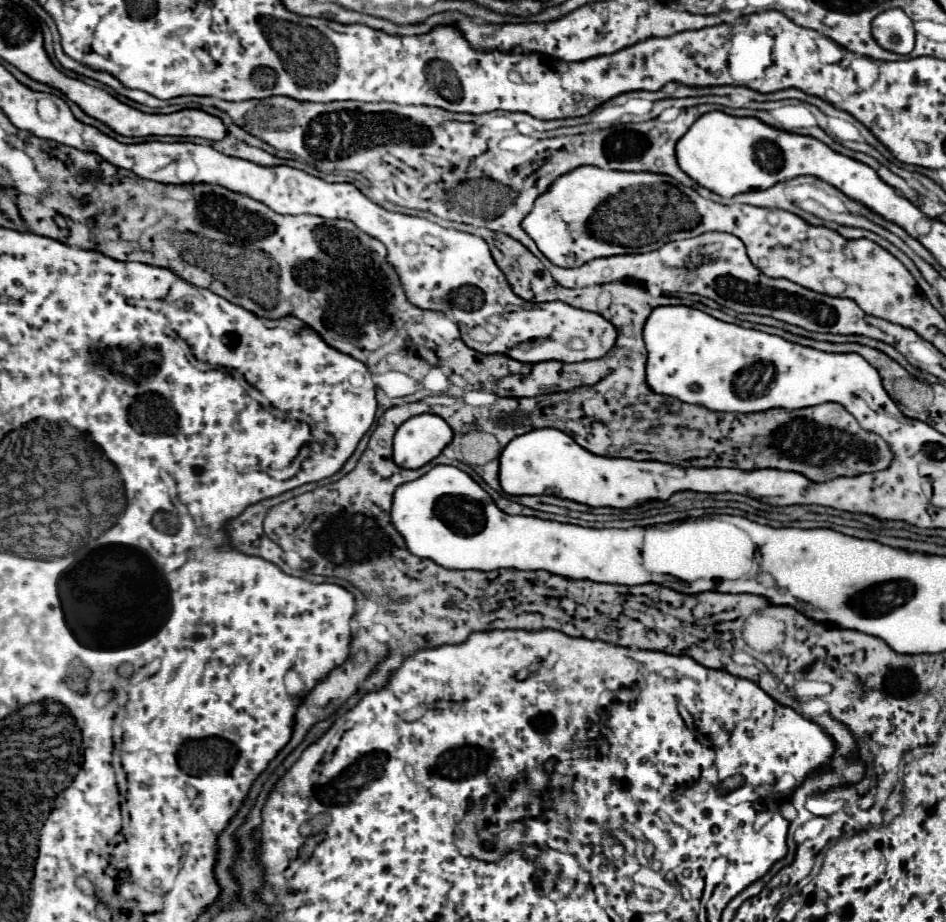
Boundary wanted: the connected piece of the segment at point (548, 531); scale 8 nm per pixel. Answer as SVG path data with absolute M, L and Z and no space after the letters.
M436 465L426 475L402 483L394 491L390 517L412 555L432 559L446 569L544 569L568 579L622 585L658 583L690 595L704 591L670 575L664 583L664 575L648 573L642 567L642 527L592 529L526 515L506 515L468 473L452 465Z

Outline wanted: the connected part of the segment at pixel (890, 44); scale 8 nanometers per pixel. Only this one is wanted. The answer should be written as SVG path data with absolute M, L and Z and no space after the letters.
M888 9L874 17L872 37L882 49L908 55L914 47L914 23L904 11Z

